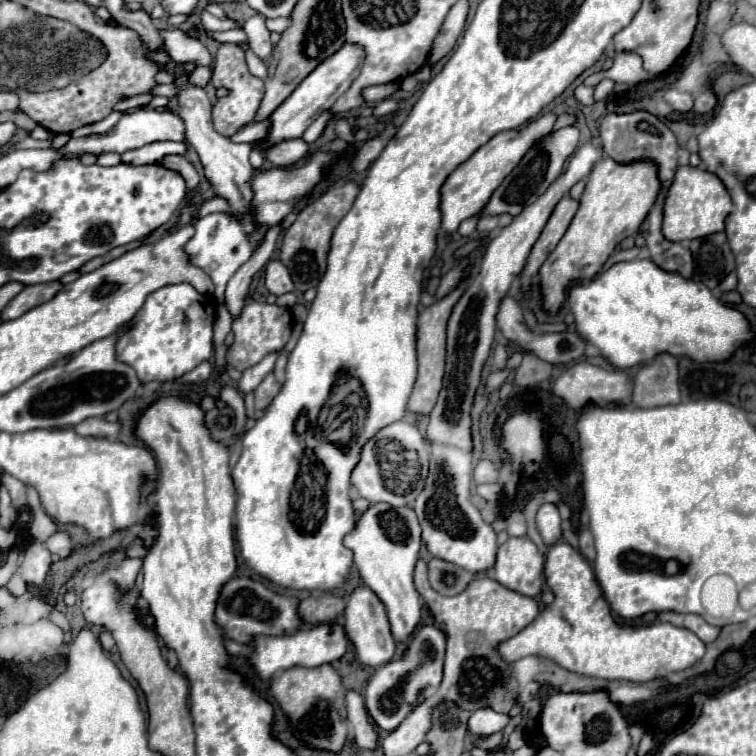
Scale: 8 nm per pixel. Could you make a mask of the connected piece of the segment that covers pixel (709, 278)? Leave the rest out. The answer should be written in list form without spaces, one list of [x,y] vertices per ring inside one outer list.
[[[725,232],[693,240],[691,252],[695,258],[695,272],[699,280],[711,290],[715,290],[719,282],[735,268],[735,258],[727,244]]]

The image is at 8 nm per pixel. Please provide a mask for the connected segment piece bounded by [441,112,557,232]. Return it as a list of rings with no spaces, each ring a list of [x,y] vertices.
[[[543,114],[537,120],[529,122],[527,126],[523,126],[521,130],[505,130],[495,134],[485,146],[481,146],[467,162],[463,162],[443,184],[441,188],[441,226],[447,232],[455,232],[457,226],[475,216],[479,212],[479,208],[483,208],[483,204],[487,204],[489,196],[493,194],[493,190],[503,182],[503,178],[519,164],[519,160],[541,140],[545,138],[553,124],[555,124],[555,114]]]

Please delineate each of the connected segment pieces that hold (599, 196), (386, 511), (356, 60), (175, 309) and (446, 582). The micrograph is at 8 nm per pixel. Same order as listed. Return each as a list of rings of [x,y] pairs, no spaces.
[[[605,158],[597,164],[597,168],[589,174],[585,192],[581,196],[581,206],[569,224],[565,236],[557,244],[557,248],[549,254],[545,264],[539,268],[541,278],[541,300],[543,310],[549,314],[557,314],[567,298],[567,288],[581,280],[593,280],[601,266],[607,262],[617,244],[633,236],[647,212],[651,210],[655,196],[659,192],[657,168],[651,162],[635,162],[635,164],[617,164],[611,158]]]
[[[373,504],[369,506],[355,522],[355,528],[343,538],[343,544],[355,554],[355,568],[359,570],[363,582],[379,596],[385,604],[391,632],[403,650],[403,644],[409,640],[421,618],[423,598],[413,586],[413,568],[419,558],[421,548],[421,528],[415,520],[415,512],[409,506],[393,508],[391,504]]]
[[[345,42],[333,56],[329,56],[327,60],[323,60],[293,92],[291,96],[267,118],[269,120],[269,128],[267,128],[267,136],[263,140],[257,142],[257,148],[269,150],[271,146],[283,142],[283,140],[291,140],[291,138],[301,138],[303,132],[311,126],[311,122],[315,122],[325,110],[329,110],[335,100],[345,94],[349,90],[349,86],[353,84],[353,80],[359,76],[361,68],[365,62],[365,50],[359,44],[351,44]]]
[[[173,284],[167,288],[159,288],[147,298],[143,308],[131,320],[127,334],[117,344],[117,356],[121,362],[129,364],[137,372],[141,382],[175,380],[213,356],[213,318],[215,298],[211,294],[199,294],[195,288],[191,288],[191,284]]]
[[[433,558],[429,562],[429,584],[435,592],[443,594],[443,596],[455,596],[455,594],[461,594],[467,590],[467,586],[477,580],[477,578],[483,578],[487,576],[487,572],[481,572],[481,574],[473,574],[465,568],[459,568],[451,562],[445,562],[445,560],[439,560],[439,558]]]

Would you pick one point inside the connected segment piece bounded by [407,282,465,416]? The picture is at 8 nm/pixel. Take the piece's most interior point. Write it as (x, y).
(432, 322)

